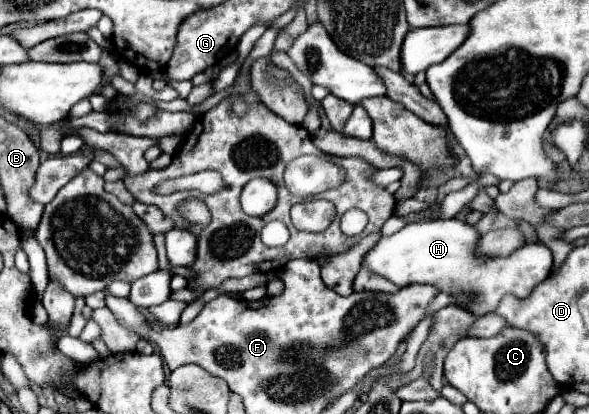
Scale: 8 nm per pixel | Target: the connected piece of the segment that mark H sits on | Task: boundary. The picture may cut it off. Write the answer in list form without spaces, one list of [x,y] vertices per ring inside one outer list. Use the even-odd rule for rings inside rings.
[[[434,219],[410,223],[392,237],[382,237],[364,257],[368,267],[404,287],[412,283],[434,285],[438,291],[454,295],[454,305],[472,315],[494,313],[504,295],[524,299],[542,283],[552,269],[552,251],[542,243],[528,243],[506,257],[490,257],[478,253],[480,233],[474,225],[460,219]]]

